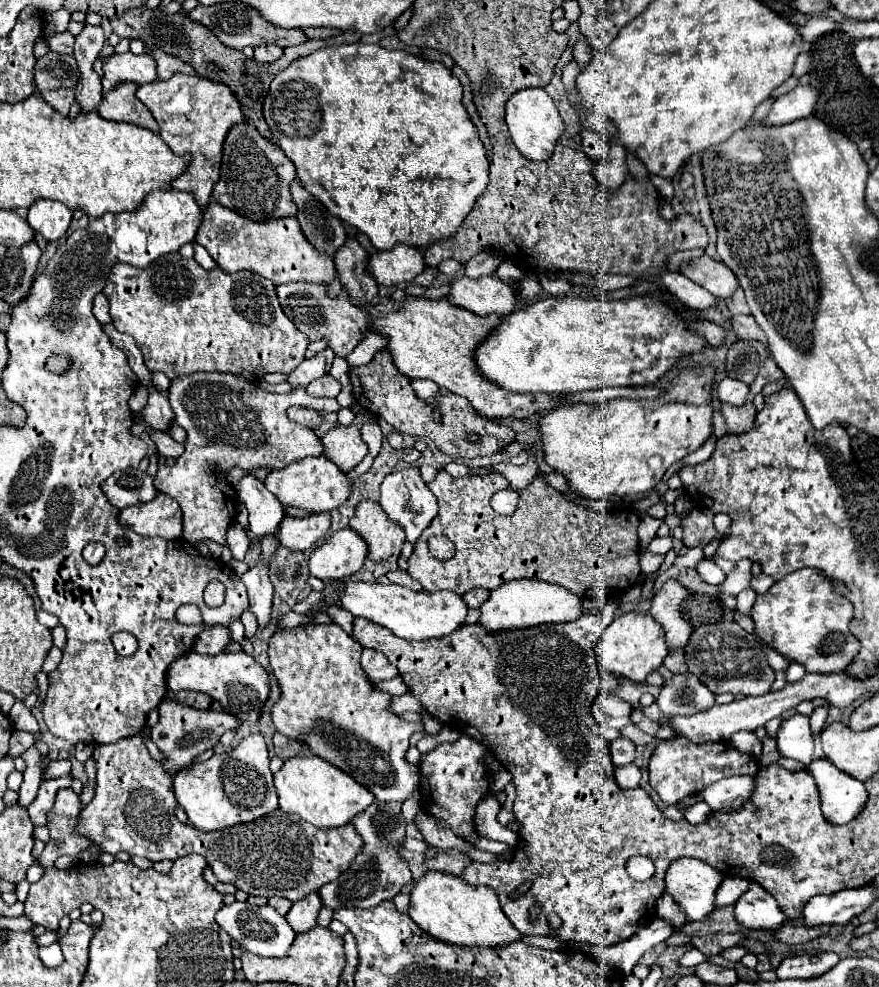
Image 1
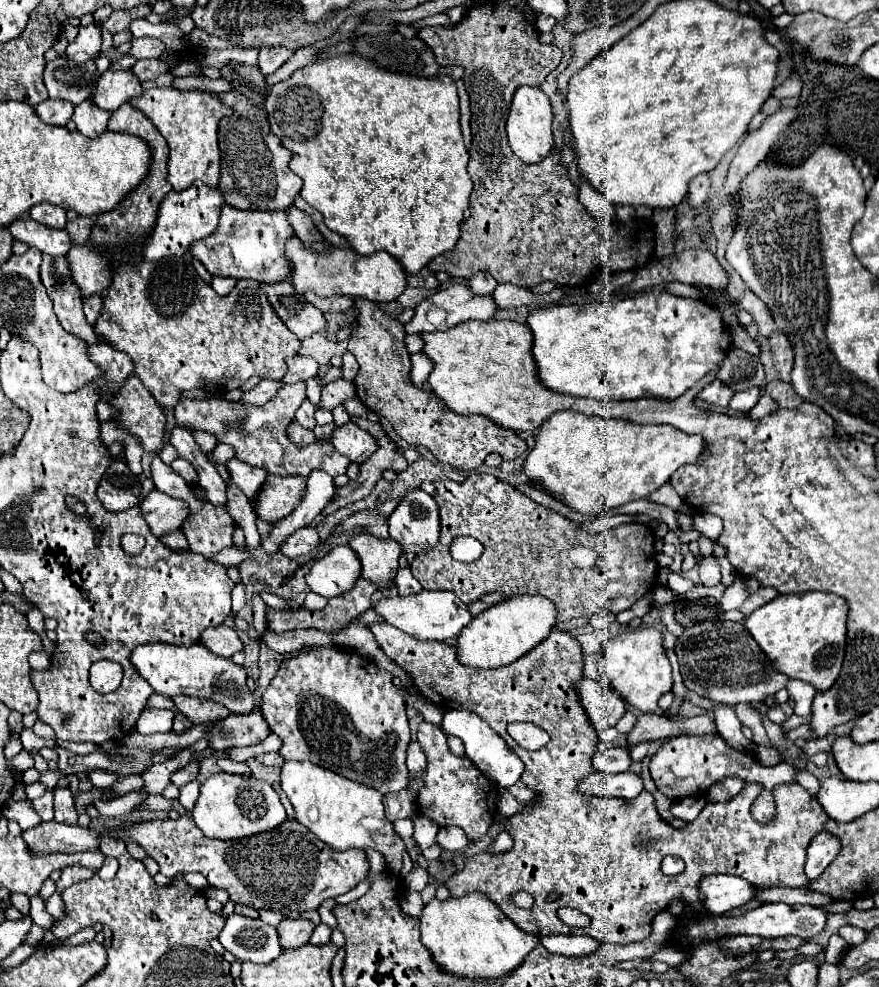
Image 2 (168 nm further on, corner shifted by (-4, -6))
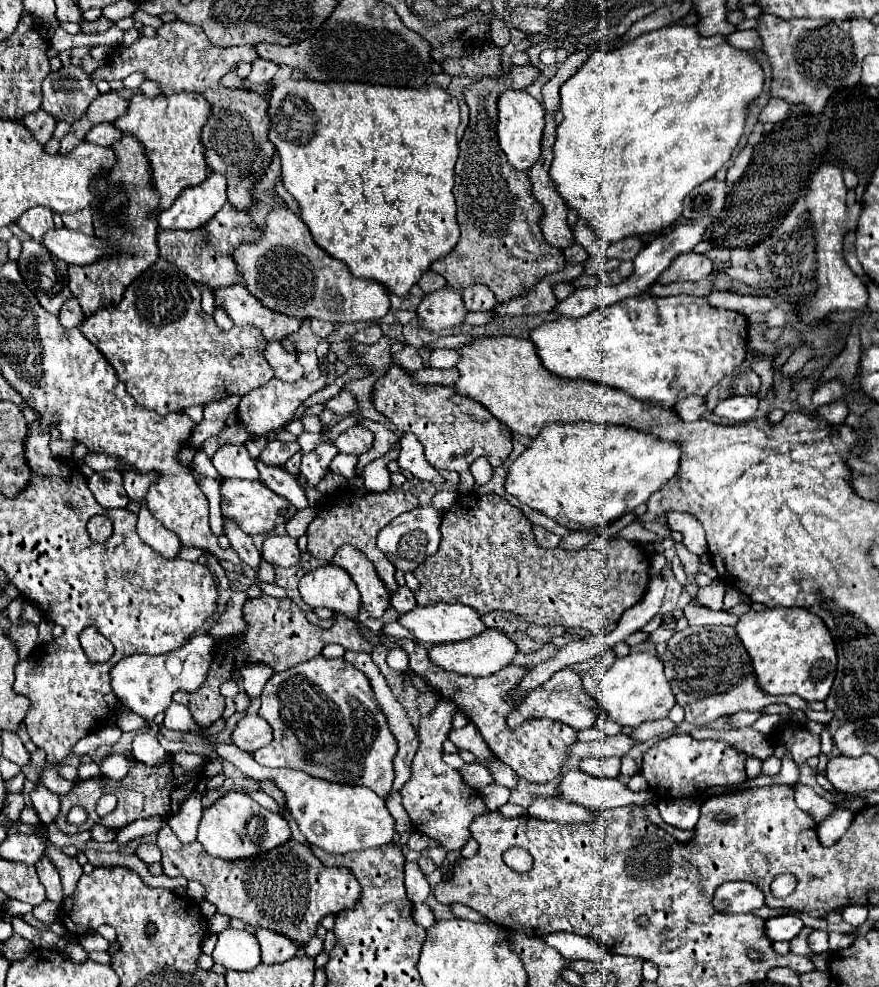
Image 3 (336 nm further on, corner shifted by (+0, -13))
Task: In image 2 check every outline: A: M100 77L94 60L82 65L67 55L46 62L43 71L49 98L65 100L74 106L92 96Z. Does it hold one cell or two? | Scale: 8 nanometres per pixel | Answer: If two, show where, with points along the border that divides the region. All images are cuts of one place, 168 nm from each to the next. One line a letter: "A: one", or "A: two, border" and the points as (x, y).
A: one

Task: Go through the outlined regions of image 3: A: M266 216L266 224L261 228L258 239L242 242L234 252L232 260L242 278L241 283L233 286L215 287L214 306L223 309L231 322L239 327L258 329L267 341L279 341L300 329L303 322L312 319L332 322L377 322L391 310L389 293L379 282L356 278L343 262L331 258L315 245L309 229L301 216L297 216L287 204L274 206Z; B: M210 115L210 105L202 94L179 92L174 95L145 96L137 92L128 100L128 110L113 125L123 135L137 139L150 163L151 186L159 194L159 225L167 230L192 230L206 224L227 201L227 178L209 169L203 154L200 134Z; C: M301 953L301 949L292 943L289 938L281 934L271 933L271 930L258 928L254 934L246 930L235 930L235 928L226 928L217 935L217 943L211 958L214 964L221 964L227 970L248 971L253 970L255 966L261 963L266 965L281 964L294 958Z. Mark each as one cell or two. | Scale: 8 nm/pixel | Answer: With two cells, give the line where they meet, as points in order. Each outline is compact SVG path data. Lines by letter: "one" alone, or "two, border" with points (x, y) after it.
A: two, border (240, 283), (265, 308), (287, 316), (297, 317), (303, 321)
B: two, border (209, 169), (205, 178), (200, 183), (186, 187), (170, 205), (158, 214)
C: two, border (254, 934), (258, 948), (261, 962)

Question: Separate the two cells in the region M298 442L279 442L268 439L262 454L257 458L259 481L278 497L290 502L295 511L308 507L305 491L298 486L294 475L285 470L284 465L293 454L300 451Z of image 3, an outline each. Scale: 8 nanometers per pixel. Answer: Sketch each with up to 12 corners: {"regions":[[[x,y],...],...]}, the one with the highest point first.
{"regions":[[[268,439],[257,461],[284,467],[298,442]],[[259,461],[261,484],[290,502],[308,507],[305,491],[284,467]]]}

